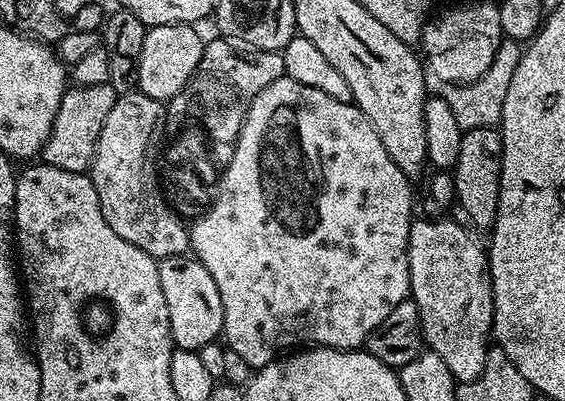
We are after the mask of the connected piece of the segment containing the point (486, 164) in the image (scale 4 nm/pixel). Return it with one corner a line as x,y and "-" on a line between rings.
477,127
464,132
461,152
453,170
455,200
463,213
483,231
490,231
497,219
497,203
501,191
501,171
503,170
503,135
495,127

